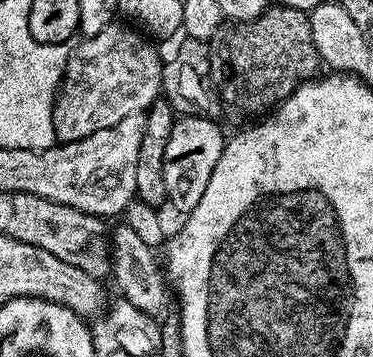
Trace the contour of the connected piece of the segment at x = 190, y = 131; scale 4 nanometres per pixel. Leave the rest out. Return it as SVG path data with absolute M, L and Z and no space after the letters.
M188 115L175 122L172 137L168 137L168 149L164 149L166 197L169 206L174 206L181 213L190 212L198 204L204 189L208 189L208 181L212 177L212 169L216 169L216 161L220 161L224 134L222 135L216 124L214 119Z

